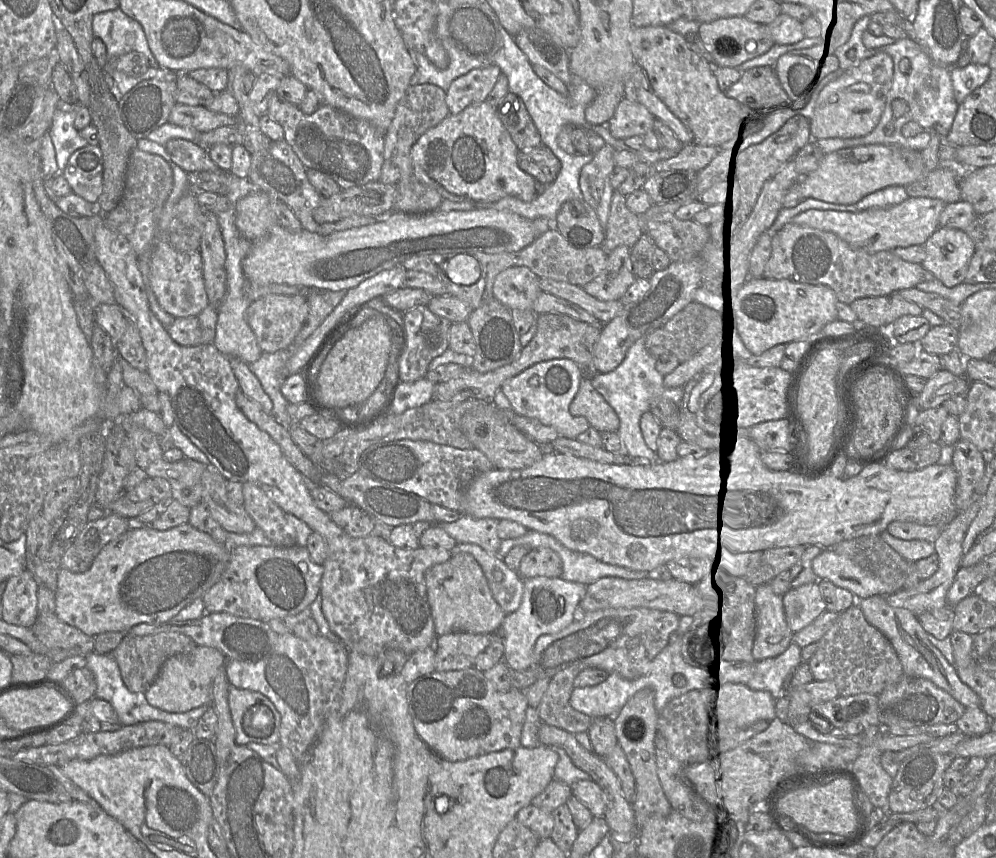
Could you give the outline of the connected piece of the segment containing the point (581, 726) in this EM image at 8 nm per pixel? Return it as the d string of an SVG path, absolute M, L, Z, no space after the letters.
M571 666L555 674L537 707L543 724L553 726L573 735L587 732L592 719L576 710L569 703L573 681L583 667Z

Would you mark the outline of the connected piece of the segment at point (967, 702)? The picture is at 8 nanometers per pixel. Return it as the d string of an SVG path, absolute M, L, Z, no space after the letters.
M874 595L857 602L867 622L877 628L892 644L906 676L923 678L946 691L964 707L979 706L979 696L964 684L954 666L931 644L917 616L905 608L890 606L885 596Z

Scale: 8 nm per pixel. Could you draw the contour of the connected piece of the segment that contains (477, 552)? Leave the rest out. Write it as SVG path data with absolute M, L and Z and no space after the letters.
M457 543L450 551L451 557L458 553L469 553L476 559L495 601L506 614L519 608L524 592L524 579L518 572L509 569L498 555L490 554L472 543Z

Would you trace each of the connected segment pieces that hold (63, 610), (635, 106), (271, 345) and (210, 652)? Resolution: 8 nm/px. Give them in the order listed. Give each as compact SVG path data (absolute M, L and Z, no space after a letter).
M189 523L163 531L149 525L129 528L102 548L87 571L75 573L59 569L54 613L63 622L92 637L111 631L127 633L138 624L166 622L217 583L230 557L231 550Z
M622 98L607 122L610 134L616 139L643 136L653 130L655 117L641 103Z
M306 293L295 295L267 295L252 301L246 310L246 319L258 346L265 353L275 353L289 347L303 327L309 313Z
M196 645L187 653L168 658L145 696L150 705L170 713L182 713L194 708L211 705L215 677L226 666L227 659L219 650Z

